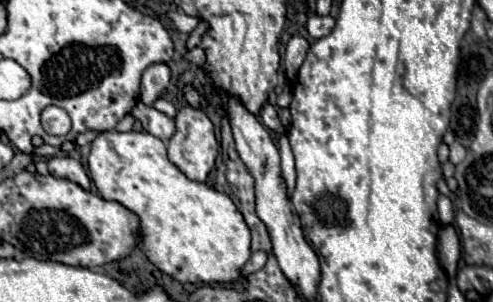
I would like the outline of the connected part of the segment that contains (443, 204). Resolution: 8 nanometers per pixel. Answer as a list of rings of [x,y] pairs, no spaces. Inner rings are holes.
[[[439,195],[439,199],[437,199],[437,209],[439,209],[439,217],[441,217],[441,223],[443,223],[443,225],[453,223],[453,203],[451,203],[449,197]]]

